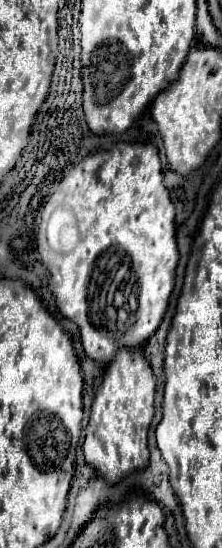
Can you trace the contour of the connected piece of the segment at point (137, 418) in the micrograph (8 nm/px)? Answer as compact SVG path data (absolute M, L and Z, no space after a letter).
M121 349L107 365L103 381L93 397L89 423L85 429L83 453L109 483L117 483L133 469L147 467L147 429L155 415L155 375L141 349Z

